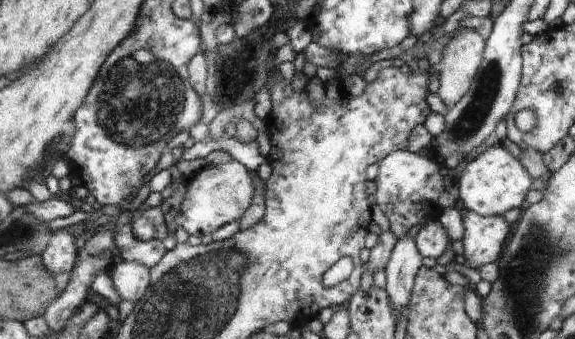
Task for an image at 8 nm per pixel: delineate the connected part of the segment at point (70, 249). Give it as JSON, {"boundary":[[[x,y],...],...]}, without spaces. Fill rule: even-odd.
{"boundary":[[[71,227],[57,229],[51,236],[47,248],[41,255],[42,262],[51,273],[65,273],[73,270],[77,258],[75,238]]]}

